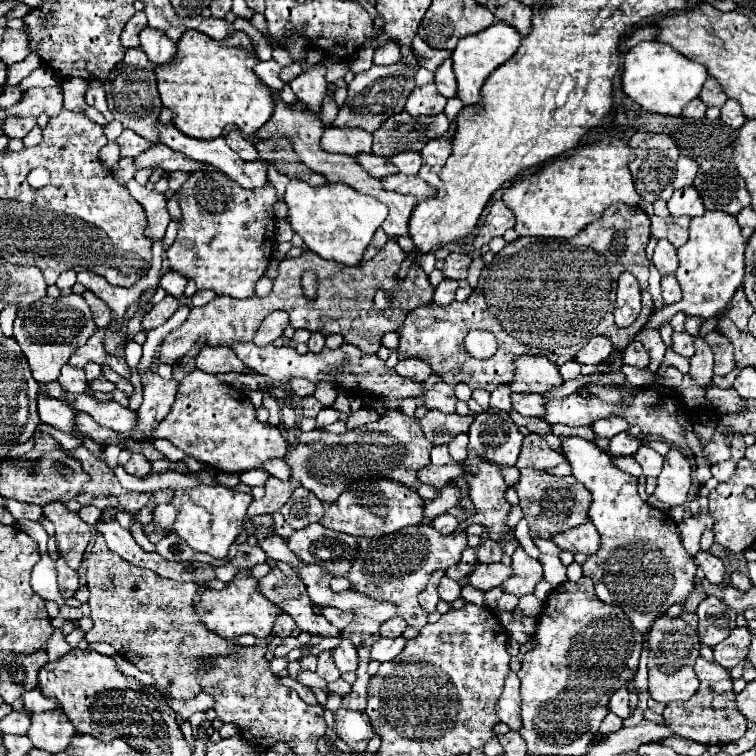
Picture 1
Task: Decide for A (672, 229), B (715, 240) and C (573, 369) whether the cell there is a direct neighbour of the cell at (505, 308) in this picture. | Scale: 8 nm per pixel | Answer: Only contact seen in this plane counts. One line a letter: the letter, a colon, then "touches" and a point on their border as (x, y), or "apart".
A: touches (650, 226)
B: touches (649, 318)
C: touches (566, 362)

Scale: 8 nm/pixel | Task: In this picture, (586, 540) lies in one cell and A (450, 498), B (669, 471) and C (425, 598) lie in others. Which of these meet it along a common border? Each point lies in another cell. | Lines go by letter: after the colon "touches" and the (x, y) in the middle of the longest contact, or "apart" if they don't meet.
A: apart
B: apart
C: apart

